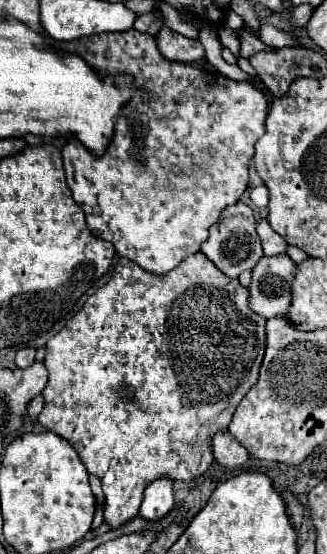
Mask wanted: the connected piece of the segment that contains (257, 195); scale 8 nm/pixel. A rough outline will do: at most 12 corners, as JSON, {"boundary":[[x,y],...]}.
{"boundary":[[266,185],[252,187],[250,199],[256,207],[266,207],[270,193]]}

